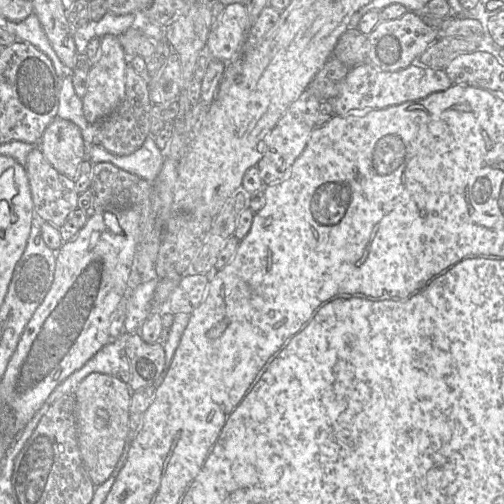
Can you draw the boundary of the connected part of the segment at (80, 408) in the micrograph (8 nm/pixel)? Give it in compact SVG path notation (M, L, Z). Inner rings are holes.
M91 373L78 386L76 398L77 441L82 461L97 487L114 471L129 433L132 391L118 376Z

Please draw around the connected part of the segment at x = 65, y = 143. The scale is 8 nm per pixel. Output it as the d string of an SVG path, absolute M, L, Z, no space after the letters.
M59 117L45 129L37 147L57 171L71 179L76 178L79 166L86 158L86 146L79 127Z

